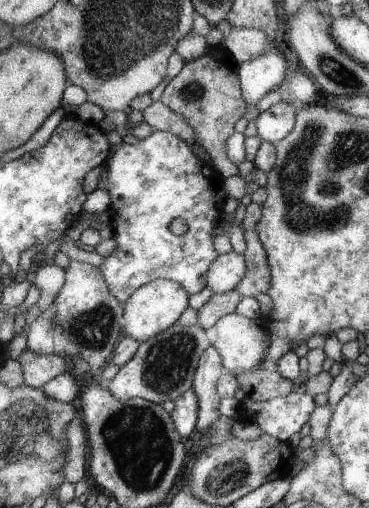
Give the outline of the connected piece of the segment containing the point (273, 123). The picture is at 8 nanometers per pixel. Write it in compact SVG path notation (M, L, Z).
M277 103L265 109L257 115L255 127L257 127L257 139L261 143L279 143L295 125L295 105L289 103Z

